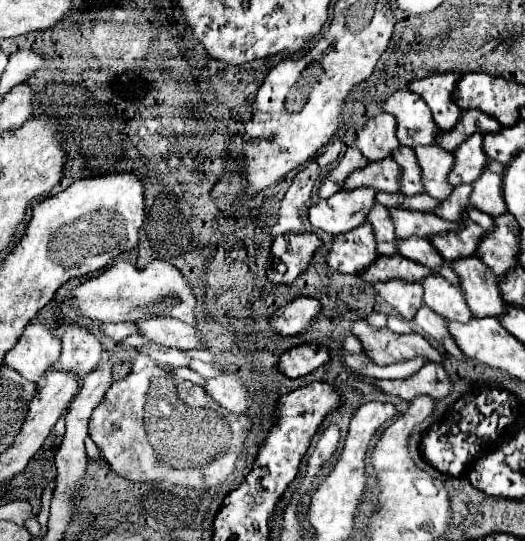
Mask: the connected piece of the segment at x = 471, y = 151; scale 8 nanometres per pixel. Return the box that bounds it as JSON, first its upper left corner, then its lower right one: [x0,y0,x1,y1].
[447,132,487,186]

